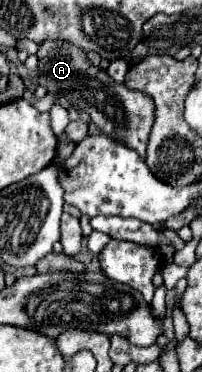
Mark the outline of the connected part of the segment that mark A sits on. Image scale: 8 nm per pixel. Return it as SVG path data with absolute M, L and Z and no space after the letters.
M46 39L38 45L38 85L46 87L48 93L56 95L56 103L62 107L74 107L88 113L92 123L110 139L120 141L128 149L134 149L140 159L146 153L148 133L152 129L154 101L140 91L130 91L128 87L112 81L106 71L92 65L86 57L86 51L64 41L64 39Z

